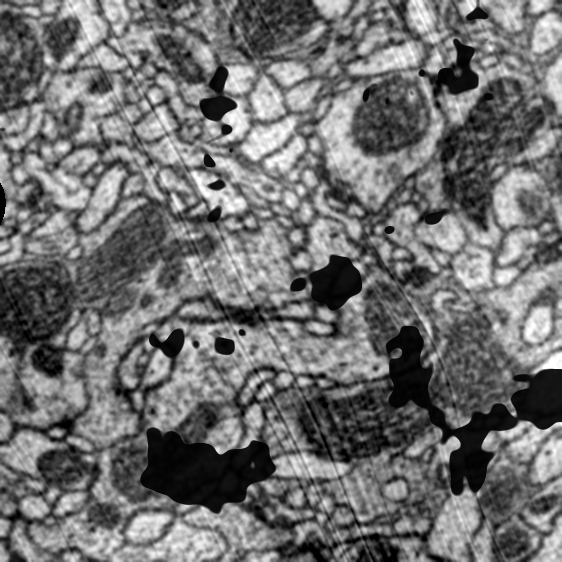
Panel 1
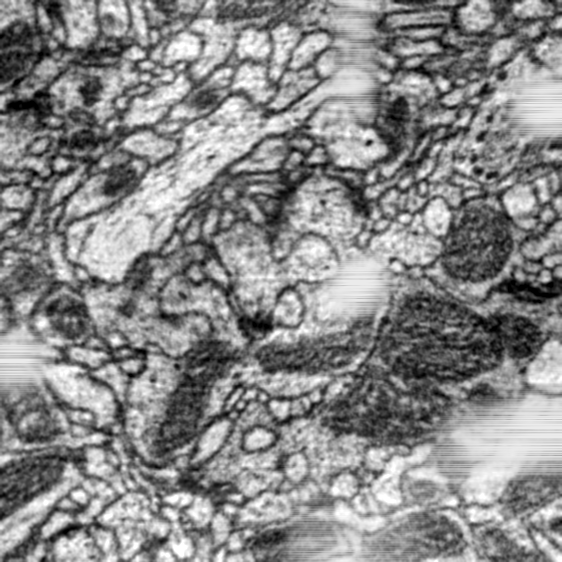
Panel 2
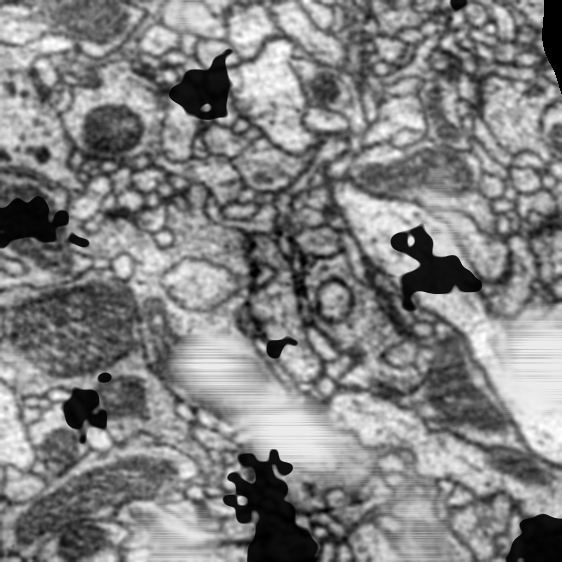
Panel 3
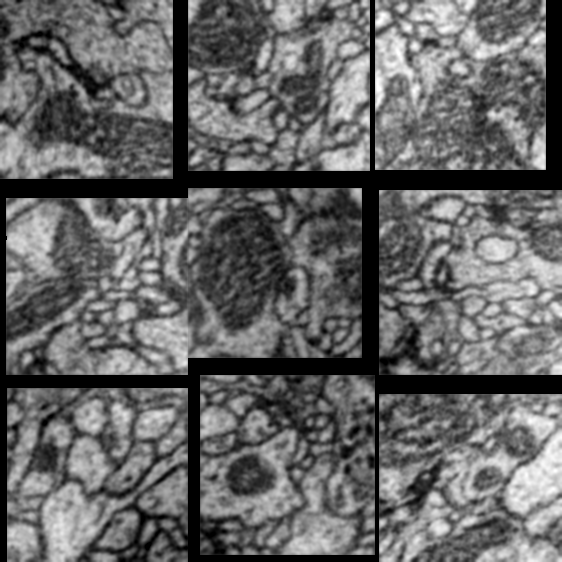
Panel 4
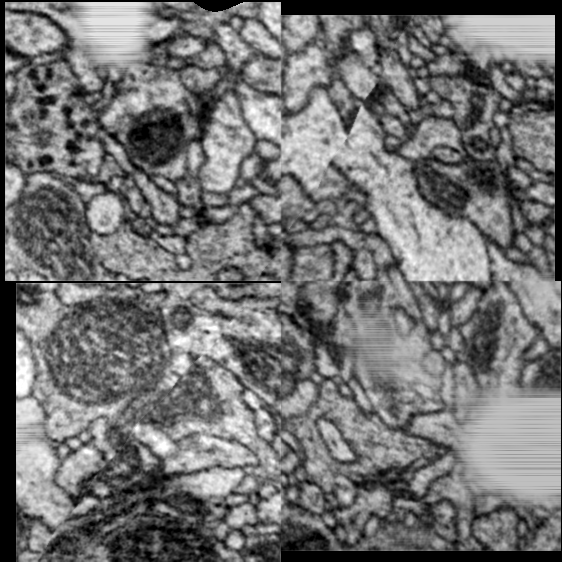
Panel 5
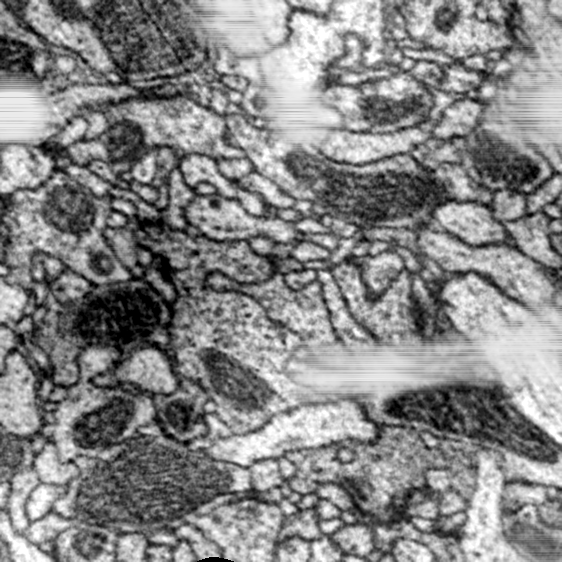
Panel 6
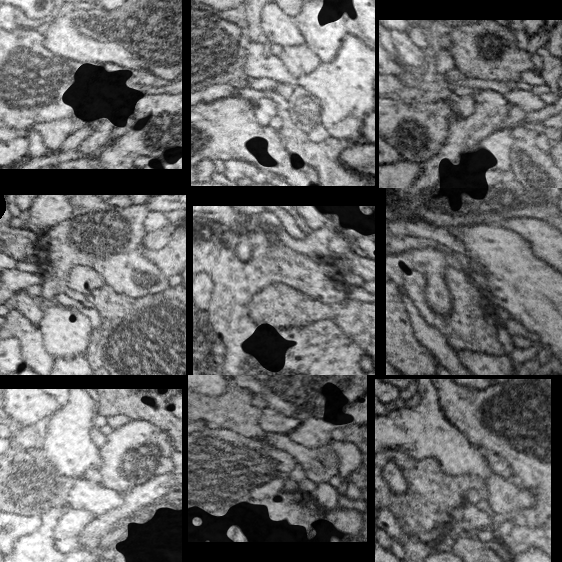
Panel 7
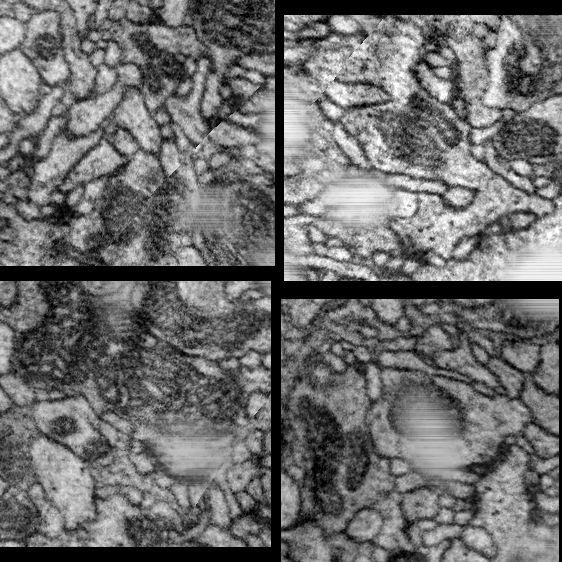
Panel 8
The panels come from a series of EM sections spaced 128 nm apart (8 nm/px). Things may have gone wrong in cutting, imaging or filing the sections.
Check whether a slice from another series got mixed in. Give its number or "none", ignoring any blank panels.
none

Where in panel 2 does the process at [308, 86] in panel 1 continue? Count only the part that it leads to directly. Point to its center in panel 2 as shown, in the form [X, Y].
[326, 64]

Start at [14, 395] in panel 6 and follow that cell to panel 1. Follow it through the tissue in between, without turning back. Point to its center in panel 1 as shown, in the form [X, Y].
[451, 530]

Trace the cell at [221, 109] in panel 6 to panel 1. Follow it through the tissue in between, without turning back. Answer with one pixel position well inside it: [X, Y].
[377, 135]

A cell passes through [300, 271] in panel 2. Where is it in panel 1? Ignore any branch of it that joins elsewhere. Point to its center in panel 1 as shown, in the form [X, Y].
[182, 261]

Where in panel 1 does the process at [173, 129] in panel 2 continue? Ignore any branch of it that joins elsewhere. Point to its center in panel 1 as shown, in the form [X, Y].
[130, 113]

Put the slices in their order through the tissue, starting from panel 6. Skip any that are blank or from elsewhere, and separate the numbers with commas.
6, 7, 3, 5, 2, 4, 8, 1

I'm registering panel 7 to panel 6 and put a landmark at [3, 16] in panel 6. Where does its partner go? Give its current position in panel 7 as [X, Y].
[29, 39]

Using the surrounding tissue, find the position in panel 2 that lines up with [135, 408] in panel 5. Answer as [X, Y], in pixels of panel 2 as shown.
[422, 386]

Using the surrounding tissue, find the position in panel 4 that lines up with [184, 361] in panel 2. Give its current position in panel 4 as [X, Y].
[11, 130]

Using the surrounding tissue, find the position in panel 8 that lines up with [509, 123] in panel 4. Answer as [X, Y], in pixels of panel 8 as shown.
[38, 317]

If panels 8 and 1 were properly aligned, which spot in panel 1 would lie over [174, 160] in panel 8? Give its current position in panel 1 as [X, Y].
[78, 221]

